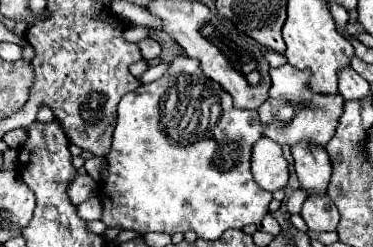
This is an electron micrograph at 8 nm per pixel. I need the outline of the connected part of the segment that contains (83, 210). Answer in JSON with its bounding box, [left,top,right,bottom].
[77,203,101,221]

